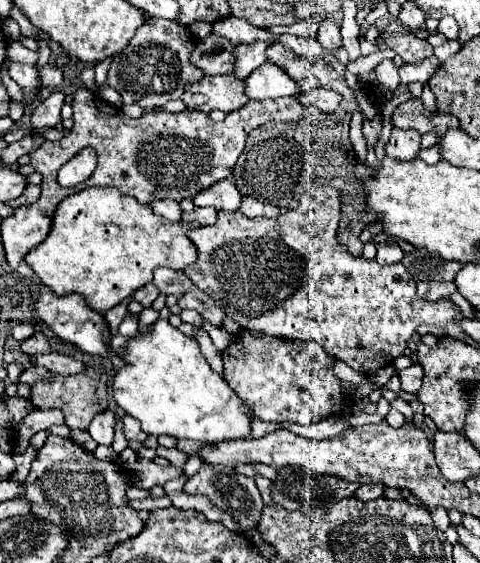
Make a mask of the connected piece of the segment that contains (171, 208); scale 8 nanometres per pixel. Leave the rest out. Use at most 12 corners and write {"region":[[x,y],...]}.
{"region":[[172,199],[150,203],[154,213],[168,221],[180,221],[182,209]]}

